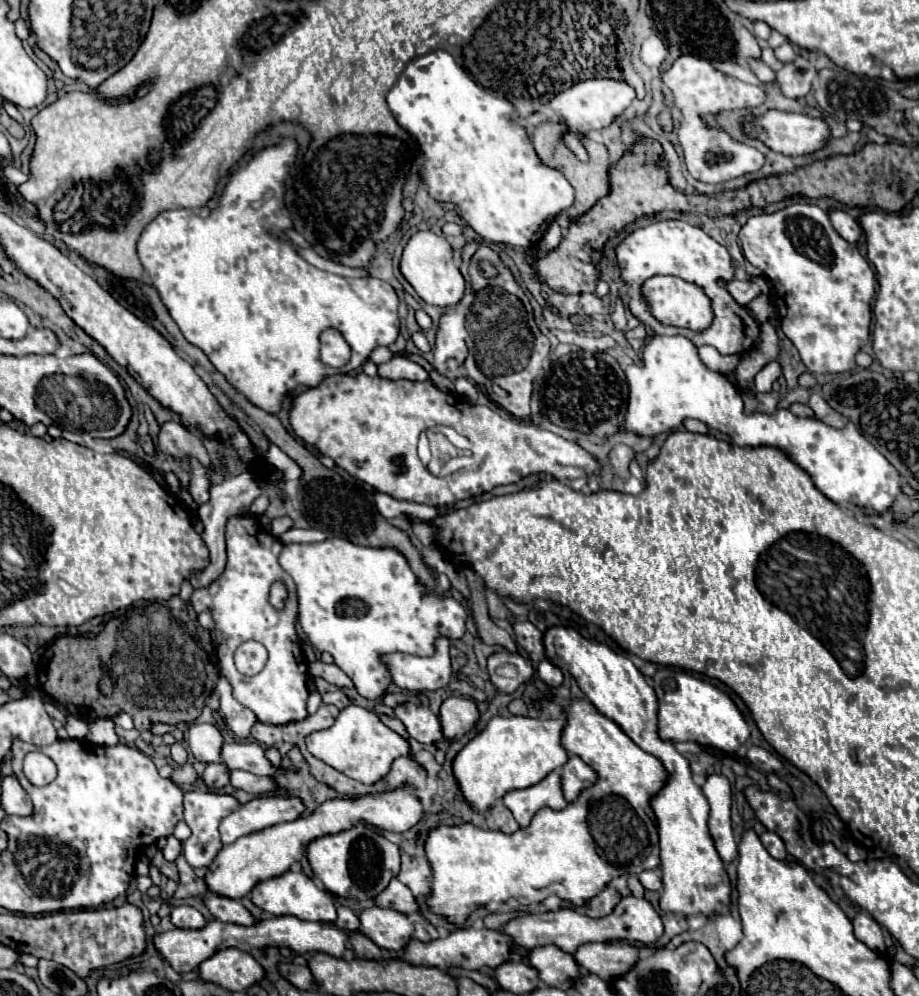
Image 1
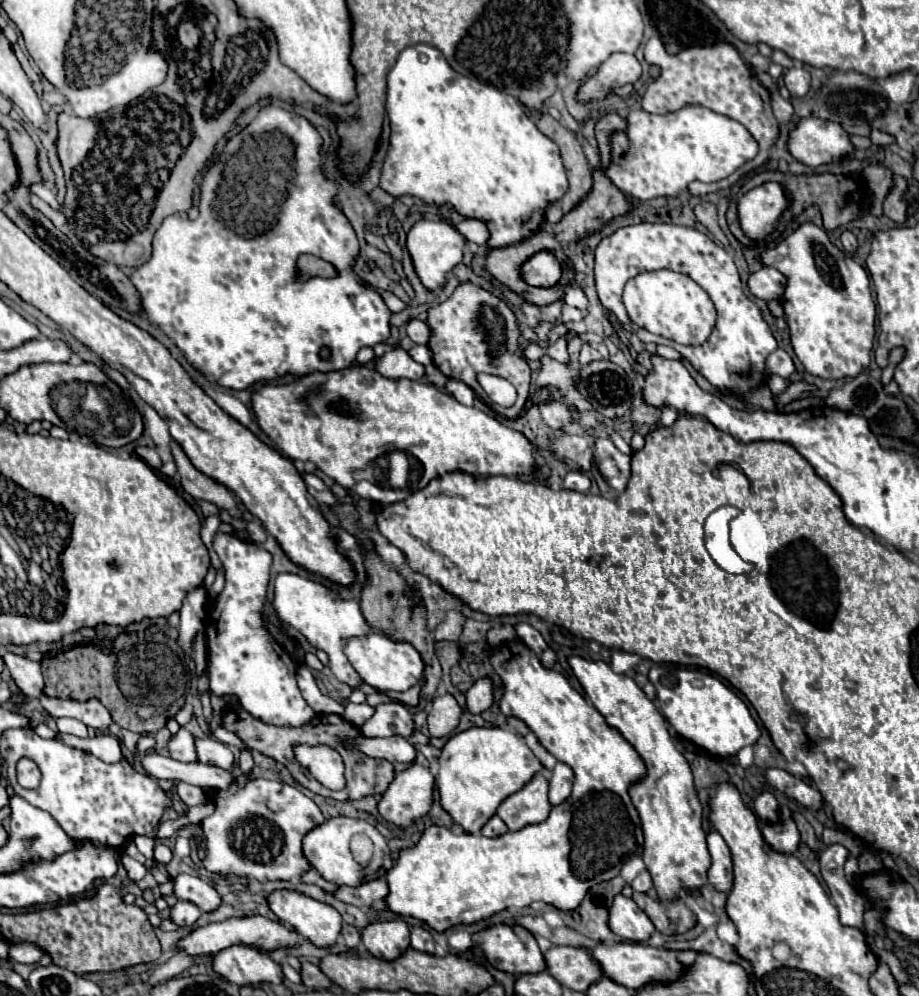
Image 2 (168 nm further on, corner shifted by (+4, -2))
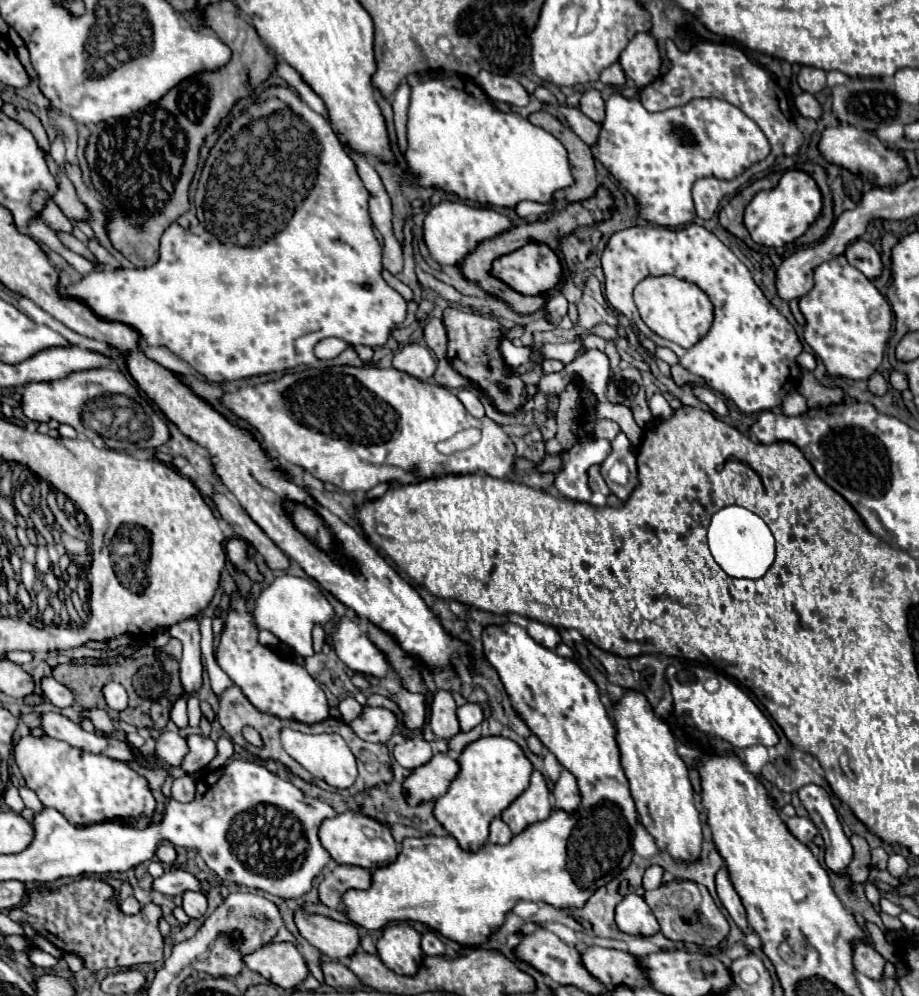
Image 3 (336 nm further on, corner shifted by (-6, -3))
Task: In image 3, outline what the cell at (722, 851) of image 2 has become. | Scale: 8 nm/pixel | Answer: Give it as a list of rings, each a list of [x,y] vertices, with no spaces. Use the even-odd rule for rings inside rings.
[[[720,869],[716,875],[716,889],[718,889],[718,897],[722,901],[722,905],[726,907],[726,911],[730,913],[732,921],[746,933],[748,931],[748,921],[746,921],[746,911],[742,907],[742,901],[738,897],[738,893],[734,891],[732,883],[730,883],[730,875],[728,869]]]

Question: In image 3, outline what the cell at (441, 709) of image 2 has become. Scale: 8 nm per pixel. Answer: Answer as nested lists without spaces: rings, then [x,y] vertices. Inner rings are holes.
[[[438,691],[434,695],[430,715],[432,715],[432,731],[436,737],[450,739],[460,731],[456,719],[456,703],[448,691]]]

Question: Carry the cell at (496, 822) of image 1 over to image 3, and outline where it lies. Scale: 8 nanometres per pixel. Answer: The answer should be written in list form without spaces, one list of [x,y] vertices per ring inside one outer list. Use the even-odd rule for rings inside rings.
[[[496,817],[496,819],[490,823],[490,837],[488,837],[488,841],[490,841],[490,843],[498,843],[498,845],[506,845],[510,839],[512,839],[510,827],[508,827],[500,817]]]

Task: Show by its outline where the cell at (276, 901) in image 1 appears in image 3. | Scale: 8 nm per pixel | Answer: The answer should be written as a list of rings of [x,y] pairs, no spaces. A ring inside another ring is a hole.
[[[296,913],[296,925],[308,943],[332,959],[350,959],[360,945],[360,933],[352,923],[332,921],[322,915],[302,917]]]

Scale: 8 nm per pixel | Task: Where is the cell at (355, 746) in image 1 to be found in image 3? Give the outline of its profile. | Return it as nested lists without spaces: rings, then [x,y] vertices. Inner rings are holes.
[[[412,737],[412,739],[406,739],[404,743],[396,745],[392,755],[402,767],[416,769],[432,759],[432,749],[430,749],[430,743],[424,741],[422,737]]]

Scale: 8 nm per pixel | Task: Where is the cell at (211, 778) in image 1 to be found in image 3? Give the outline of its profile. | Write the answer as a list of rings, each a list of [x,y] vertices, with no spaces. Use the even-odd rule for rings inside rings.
[[[190,775],[174,779],[174,783],[172,783],[172,799],[186,803],[186,801],[194,799],[194,793],[196,793],[196,781]]]

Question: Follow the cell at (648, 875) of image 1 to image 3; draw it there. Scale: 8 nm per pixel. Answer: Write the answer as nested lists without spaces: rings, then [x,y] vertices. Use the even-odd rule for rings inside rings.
[[[650,865],[644,873],[644,889],[656,889],[662,885],[662,873],[664,869],[660,865]]]

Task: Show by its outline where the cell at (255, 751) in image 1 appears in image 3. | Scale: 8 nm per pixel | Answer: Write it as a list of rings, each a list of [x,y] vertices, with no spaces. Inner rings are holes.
[[[188,735],[186,743],[188,743],[188,753],[180,763],[180,769],[188,775],[202,771],[218,753],[216,743],[202,735]]]

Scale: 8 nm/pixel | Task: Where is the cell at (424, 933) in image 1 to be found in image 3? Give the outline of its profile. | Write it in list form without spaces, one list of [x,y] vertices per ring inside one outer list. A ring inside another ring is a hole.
[[[428,931],[422,935],[422,951],[426,955],[442,955],[444,953],[444,943],[438,939],[436,933]]]

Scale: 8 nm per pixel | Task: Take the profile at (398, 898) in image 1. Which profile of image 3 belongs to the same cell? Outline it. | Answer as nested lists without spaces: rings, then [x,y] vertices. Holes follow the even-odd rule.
[[[336,865],[334,871],[326,873],[318,885],[318,901],[330,909],[336,909],[342,893],[348,889],[368,889],[370,873],[354,865]]]

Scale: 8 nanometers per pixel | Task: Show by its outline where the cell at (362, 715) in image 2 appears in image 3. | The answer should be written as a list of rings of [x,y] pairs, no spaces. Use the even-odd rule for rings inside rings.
[[[346,697],[346,699],[342,699],[342,701],[338,703],[338,709],[340,709],[344,721],[352,721],[352,719],[356,719],[356,717],[360,715],[362,705],[360,705],[354,697]]]

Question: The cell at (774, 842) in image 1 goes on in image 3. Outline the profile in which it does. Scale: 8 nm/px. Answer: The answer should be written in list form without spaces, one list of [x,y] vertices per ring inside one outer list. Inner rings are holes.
[[[784,817],[784,821],[786,821],[786,825],[788,825],[788,829],[800,839],[800,841],[804,841],[804,843],[808,843],[808,841],[812,841],[816,835],[818,835],[818,827],[812,823],[812,819],[810,817]]]

